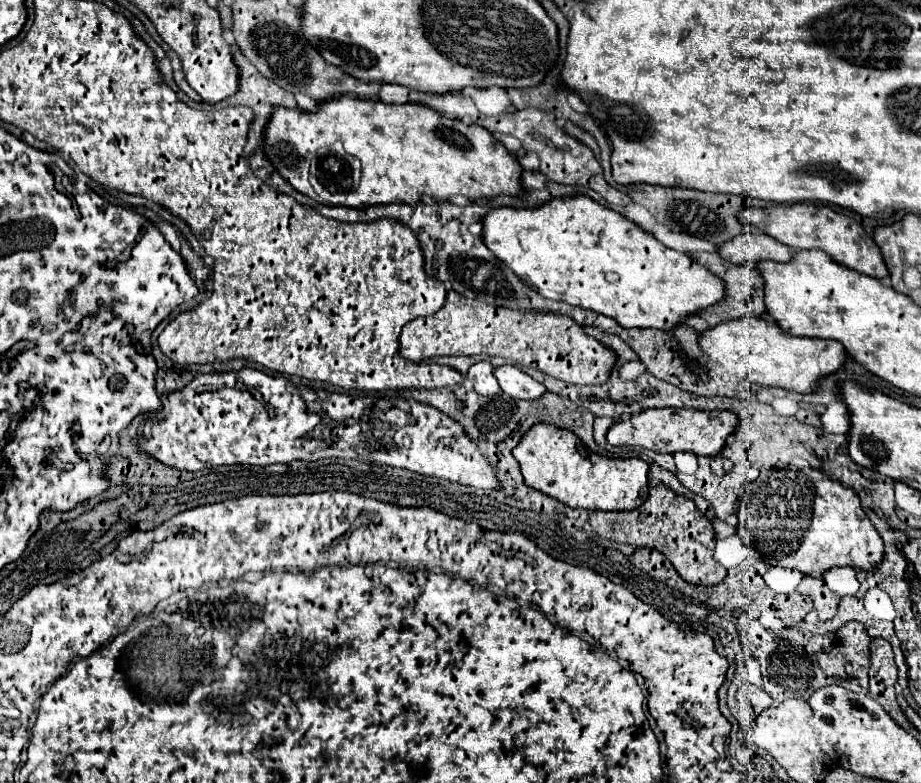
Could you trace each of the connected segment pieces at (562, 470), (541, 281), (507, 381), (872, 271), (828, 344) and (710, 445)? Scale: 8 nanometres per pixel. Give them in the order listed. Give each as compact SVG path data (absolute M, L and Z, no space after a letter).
M535 424L525 432L521 442L513 448L513 456L521 466L525 484L557 498L571 508L585 510L635 510L649 494L647 474L649 464L639 458L611 460L605 456L589 454L581 440L551 424Z
M561 196L537 208L499 206L481 218L483 244L501 260L515 276L537 294L587 308L615 318L623 328L675 328L685 316L705 310L725 296L723 282L707 268L699 266L691 256L667 248L653 234L643 232L625 216L603 208L589 196Z
M501 366L495 370L499 386L503 394L519 398L519 400L539 400L547 390L543 384L529 378L517 366Z
M797 202L797 204L777 204L769 208L743 208L741 222L745 222L751 228L759 228L761 232L769 234L771 238L787 244L787 248L793 252L803 250L803 248L805 250L823 250L837 264L843 264L861 274L873 276L877 280L887 280L889 276L877 244L863 230L863 226L845 214L837 214L827 204Z
M755 316L725 320L725 324L701 332L699 344L707 358L727 366L727 370L741 378L759 386L777 386L795 392L813 392L819 378L837 372L845 362L845 350L839 342L793 336L781 330L779 324Z
M691 408L681 410L643 410L639 414L633 414L629 420L617 422L607 432L607 442L611 446L641 446L663 454L675 454L675 452L693 452L695 456L717 456L729 434L733 434L737 426L737 416L727 410L713 410L713 412L701 412Z

